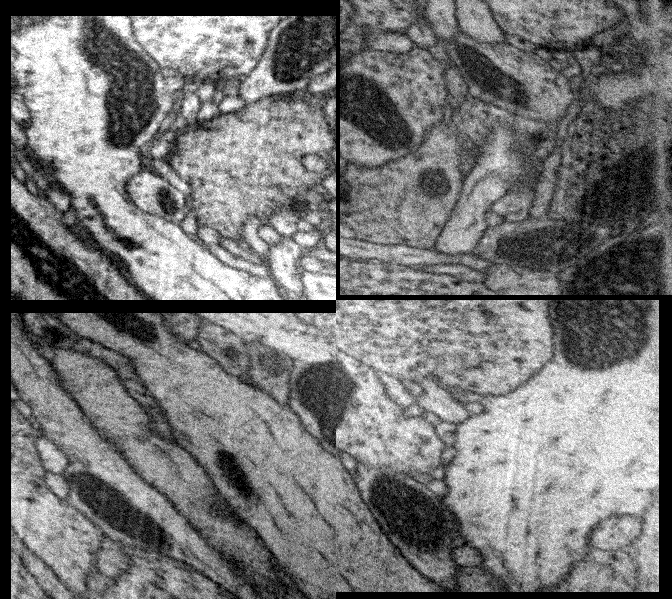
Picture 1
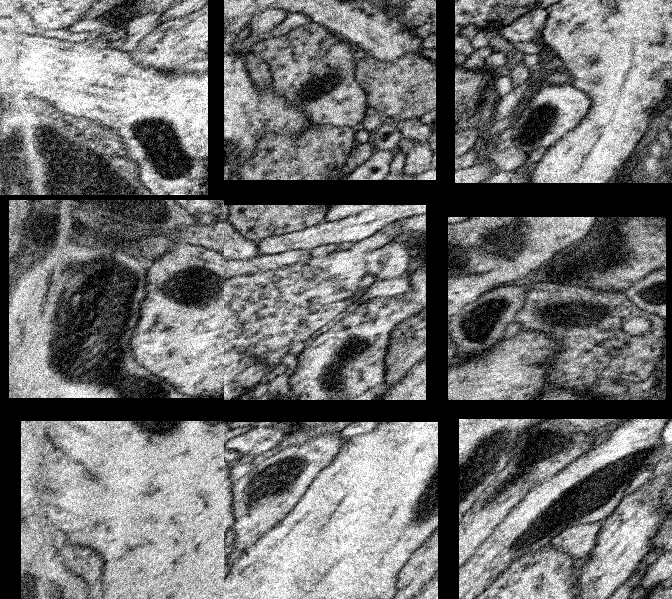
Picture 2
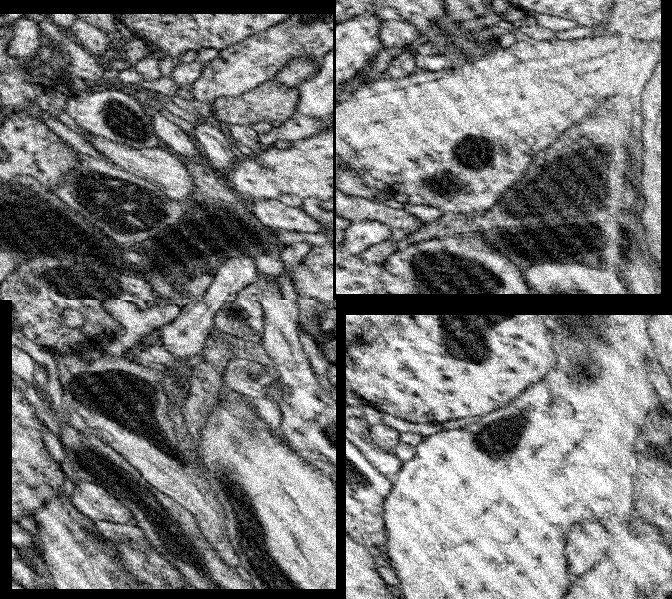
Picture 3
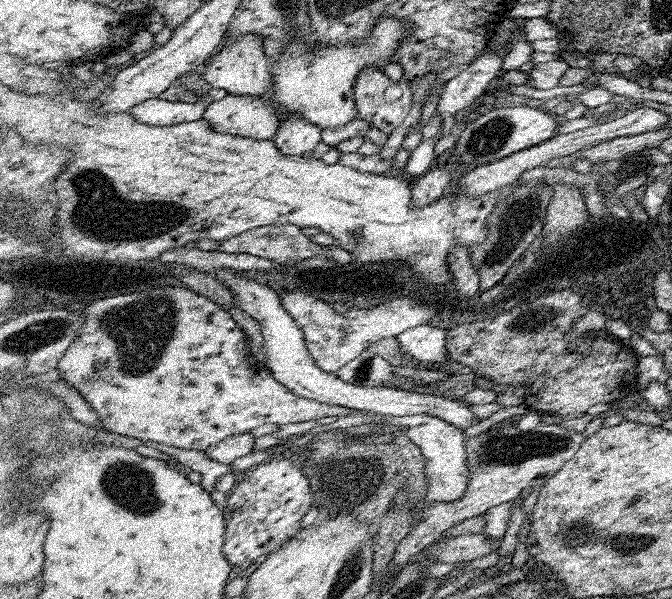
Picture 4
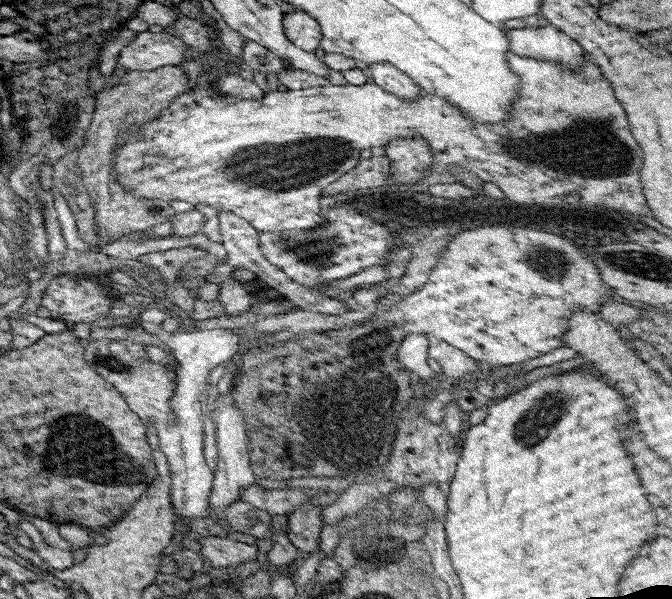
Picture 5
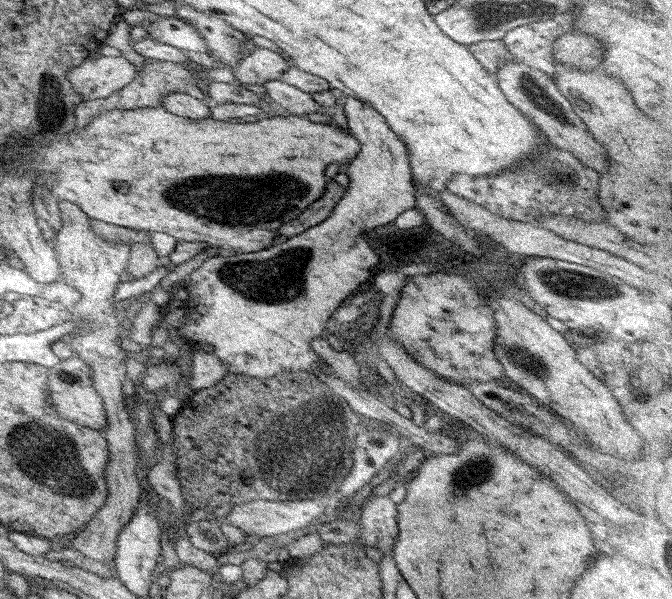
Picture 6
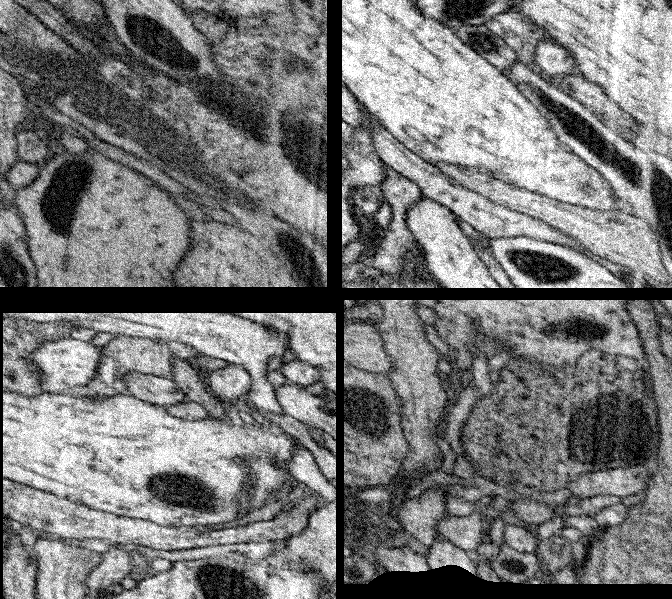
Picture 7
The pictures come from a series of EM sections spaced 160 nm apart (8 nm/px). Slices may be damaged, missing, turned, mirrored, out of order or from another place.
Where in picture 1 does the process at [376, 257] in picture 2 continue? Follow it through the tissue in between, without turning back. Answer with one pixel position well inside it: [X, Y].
[282, 260]

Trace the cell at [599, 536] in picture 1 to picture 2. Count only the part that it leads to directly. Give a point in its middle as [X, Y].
[83, 561]

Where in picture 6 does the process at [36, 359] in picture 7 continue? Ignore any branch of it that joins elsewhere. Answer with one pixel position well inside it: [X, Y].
[98, 79]

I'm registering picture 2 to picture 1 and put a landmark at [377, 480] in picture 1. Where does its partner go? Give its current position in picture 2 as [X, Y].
[295, 467]

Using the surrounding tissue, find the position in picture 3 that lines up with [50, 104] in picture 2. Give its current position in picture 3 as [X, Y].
[591, 105]

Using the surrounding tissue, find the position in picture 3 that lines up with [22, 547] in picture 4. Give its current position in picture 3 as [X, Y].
[590, 522]

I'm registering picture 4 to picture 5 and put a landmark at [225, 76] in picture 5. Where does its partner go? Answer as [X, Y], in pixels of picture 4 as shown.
[465, 156]

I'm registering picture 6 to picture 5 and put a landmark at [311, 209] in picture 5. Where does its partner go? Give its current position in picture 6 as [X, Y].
[275, 237]

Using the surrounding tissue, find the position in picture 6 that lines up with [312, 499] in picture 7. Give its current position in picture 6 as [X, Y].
[332, 203]

